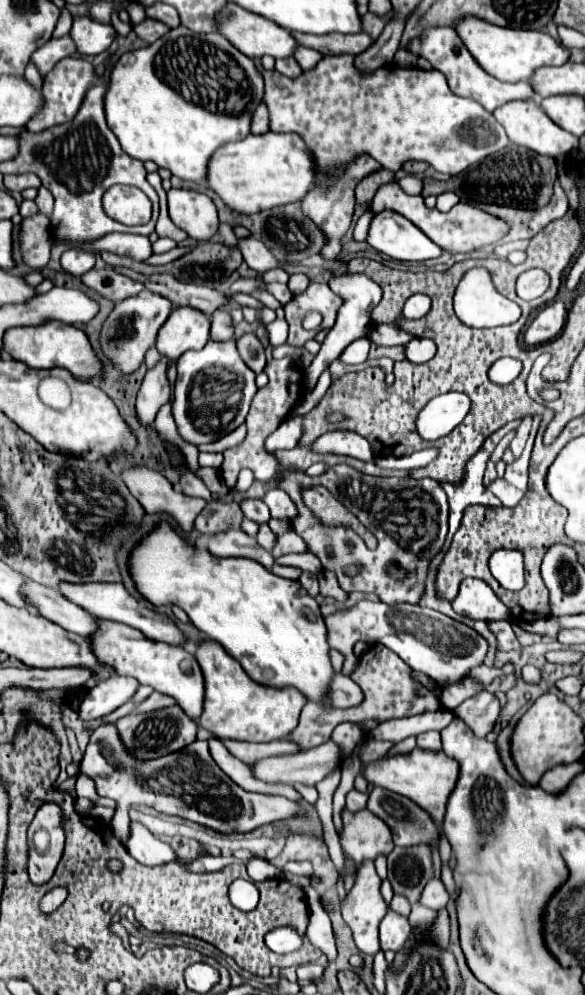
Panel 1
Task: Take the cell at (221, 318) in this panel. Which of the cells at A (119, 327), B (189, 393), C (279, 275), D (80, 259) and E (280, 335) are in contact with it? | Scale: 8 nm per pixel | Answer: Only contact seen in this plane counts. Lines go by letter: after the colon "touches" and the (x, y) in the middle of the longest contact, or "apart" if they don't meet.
A: apart
B: touches (221, 340)
C: apart
D: apart
E: apart

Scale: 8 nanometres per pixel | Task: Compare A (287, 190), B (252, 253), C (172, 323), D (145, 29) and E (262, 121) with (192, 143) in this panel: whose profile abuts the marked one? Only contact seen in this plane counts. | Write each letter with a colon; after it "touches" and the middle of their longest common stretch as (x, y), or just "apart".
A: touches (215, 150)
B: apart
C: apart
D: touches (160, 37)
E: touches (251, 116)

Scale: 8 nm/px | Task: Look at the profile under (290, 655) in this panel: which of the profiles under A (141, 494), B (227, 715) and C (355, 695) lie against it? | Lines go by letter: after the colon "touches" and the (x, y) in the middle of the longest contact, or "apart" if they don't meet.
A: touches (179, 528)
B: touches (250, 676)
C: touches (328, 688)

